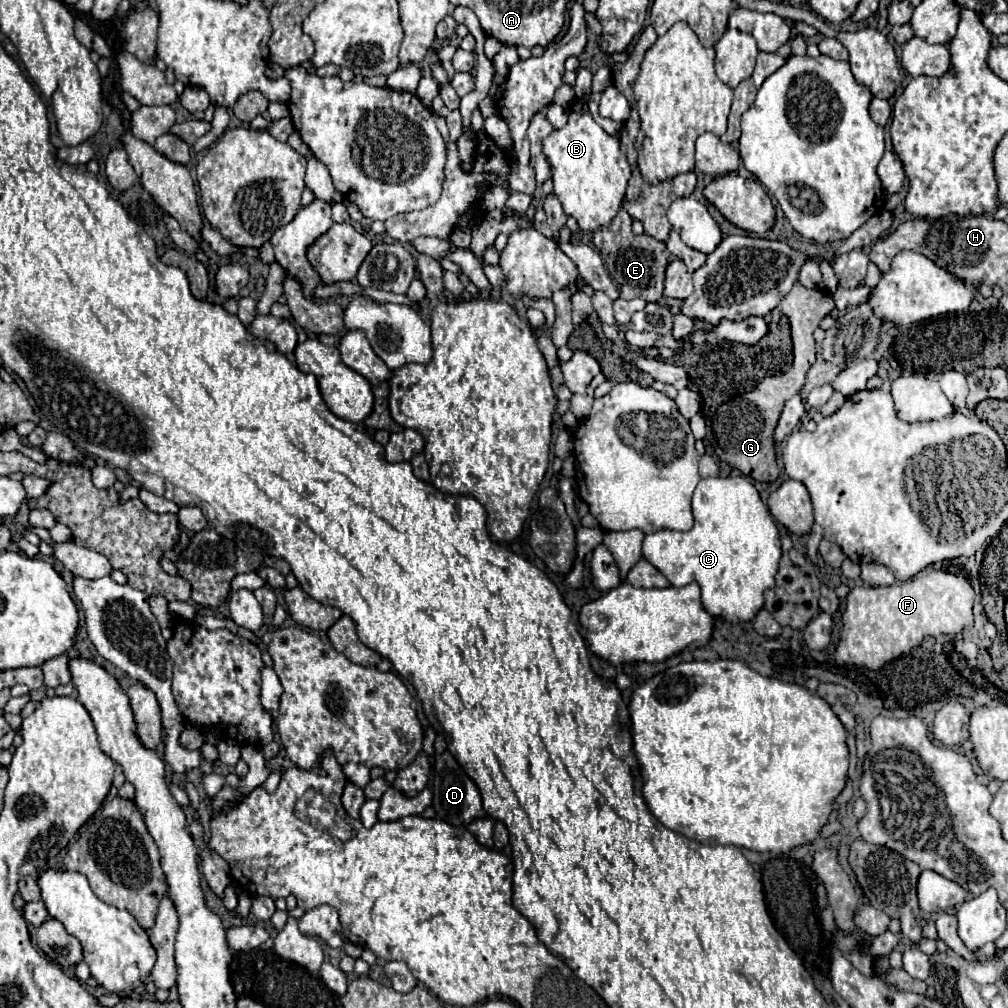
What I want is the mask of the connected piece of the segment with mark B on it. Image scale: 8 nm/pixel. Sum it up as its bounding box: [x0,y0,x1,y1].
[544,101,630,231]

